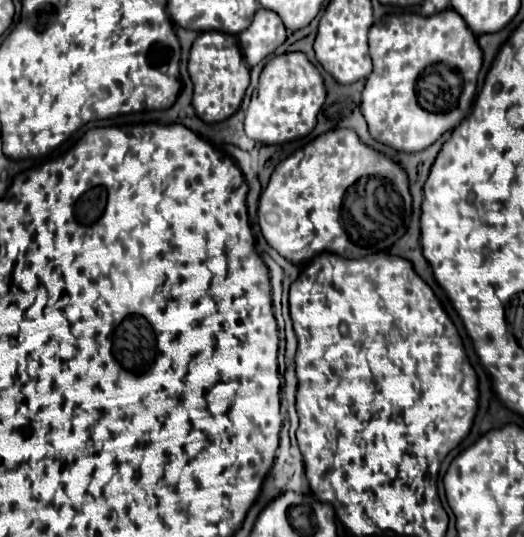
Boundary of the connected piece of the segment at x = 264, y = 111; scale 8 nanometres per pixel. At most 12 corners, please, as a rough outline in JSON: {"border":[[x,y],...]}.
{"border":[[302,52],[272,58],[244,132],[262,144],[310,134],[326,90]]}

